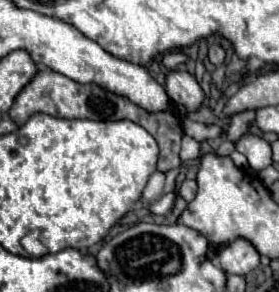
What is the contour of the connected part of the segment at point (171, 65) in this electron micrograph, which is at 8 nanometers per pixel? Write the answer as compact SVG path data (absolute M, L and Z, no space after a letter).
M165 53L163 55L163 65L165 65L165 69L177 69L177 65L181 65L181 63L185 63L185 55L183 53Z

